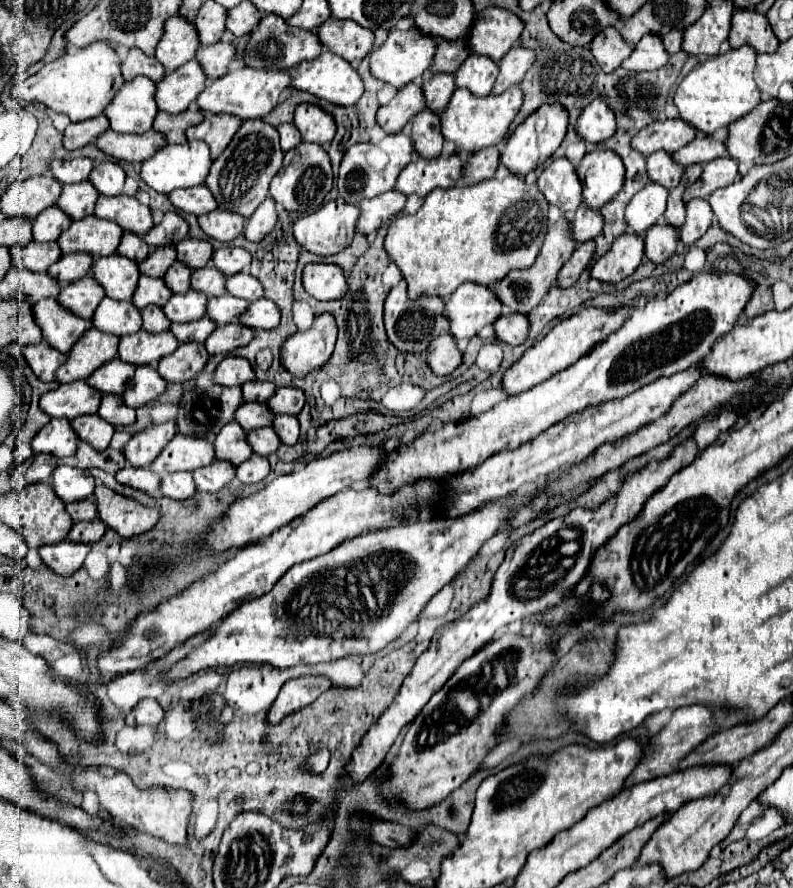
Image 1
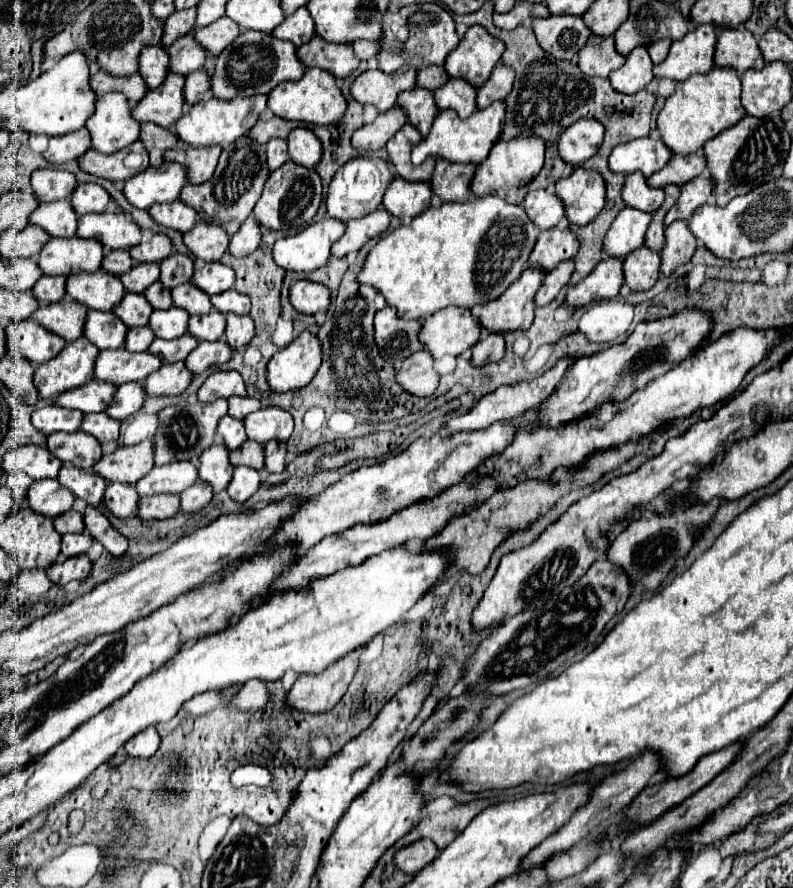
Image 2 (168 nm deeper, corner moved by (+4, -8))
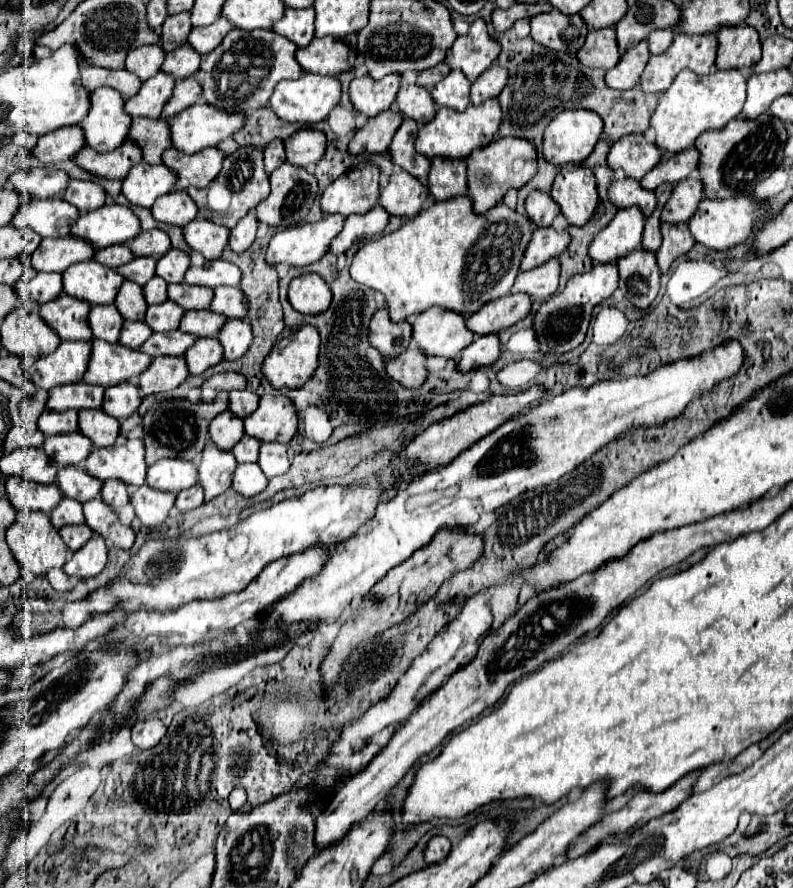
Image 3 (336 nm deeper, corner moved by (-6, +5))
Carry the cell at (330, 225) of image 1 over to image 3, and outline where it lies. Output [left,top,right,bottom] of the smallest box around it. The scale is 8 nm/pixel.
[267,213,345,267]

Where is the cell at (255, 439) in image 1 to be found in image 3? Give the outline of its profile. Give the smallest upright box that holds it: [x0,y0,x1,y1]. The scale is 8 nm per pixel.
[231,435,261,463]

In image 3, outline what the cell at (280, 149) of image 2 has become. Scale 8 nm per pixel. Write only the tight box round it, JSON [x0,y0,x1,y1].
[265,139,285,173]

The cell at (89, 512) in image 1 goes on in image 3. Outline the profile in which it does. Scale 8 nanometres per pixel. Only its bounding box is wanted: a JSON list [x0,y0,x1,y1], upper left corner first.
[51,497,83,529]

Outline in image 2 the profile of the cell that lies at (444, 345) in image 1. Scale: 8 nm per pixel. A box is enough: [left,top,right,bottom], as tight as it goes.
[397,350,439,396]

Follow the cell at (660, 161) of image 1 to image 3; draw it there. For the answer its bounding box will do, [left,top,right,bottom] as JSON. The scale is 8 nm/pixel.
[609,177,657,217]

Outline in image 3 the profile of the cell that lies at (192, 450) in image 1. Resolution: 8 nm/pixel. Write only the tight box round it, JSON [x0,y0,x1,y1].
[147,459,197,493]

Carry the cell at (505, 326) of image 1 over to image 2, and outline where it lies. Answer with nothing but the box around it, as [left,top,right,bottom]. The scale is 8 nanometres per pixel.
[471,334,505,368]

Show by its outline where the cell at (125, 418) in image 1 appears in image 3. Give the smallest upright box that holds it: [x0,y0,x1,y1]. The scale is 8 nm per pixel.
[79,409,121,447]

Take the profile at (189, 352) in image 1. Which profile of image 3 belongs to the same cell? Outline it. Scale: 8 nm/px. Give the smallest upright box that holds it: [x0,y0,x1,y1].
[139,357,189,395]

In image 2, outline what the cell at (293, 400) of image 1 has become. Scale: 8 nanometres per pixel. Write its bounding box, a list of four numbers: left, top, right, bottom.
[245,406,293,444]

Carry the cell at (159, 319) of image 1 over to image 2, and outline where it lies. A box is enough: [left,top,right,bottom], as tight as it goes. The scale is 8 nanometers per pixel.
[123,326,155,352]

